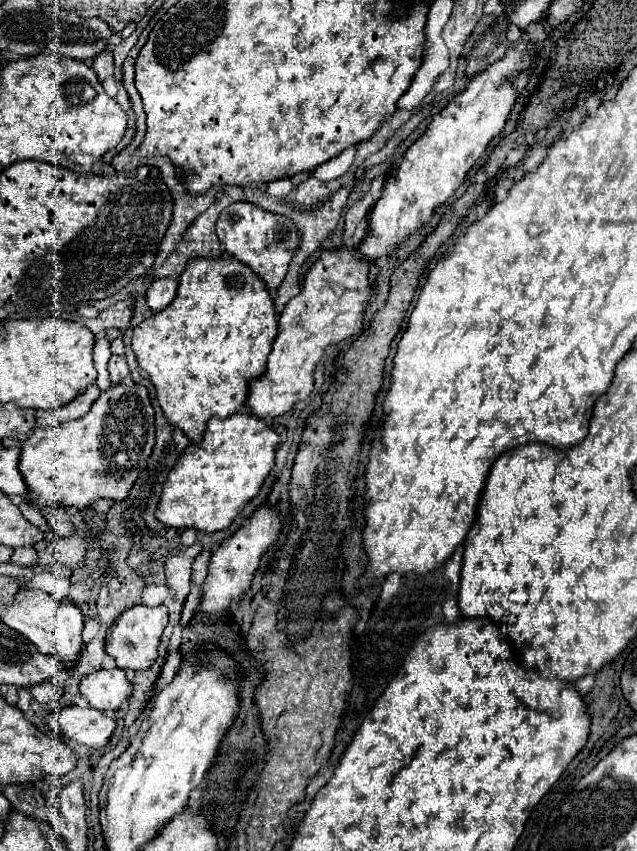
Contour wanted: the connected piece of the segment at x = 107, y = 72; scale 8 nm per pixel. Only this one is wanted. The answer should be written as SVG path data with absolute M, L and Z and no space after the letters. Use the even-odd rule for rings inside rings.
M109 49L103 51L101 55L97 55L97 57L93 59L93 69L95 69L95 73L97 73L97 77L99 77L101 81L113 75L115 65L113 65L113 55L111 55Z

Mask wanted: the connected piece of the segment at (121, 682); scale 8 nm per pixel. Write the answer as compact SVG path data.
M99 669L95 673L89 673L81 677L79 693L89 701L91 707L99 711L117 711L123 701L131 695L133 687L129 679L125 677L123 669Z

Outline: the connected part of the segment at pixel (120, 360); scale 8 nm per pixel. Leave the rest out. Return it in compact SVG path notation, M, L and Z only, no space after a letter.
M111 355L111 359L109 359L109 373L111 373L111 383L113 385L121 383L129 375L125 355Z

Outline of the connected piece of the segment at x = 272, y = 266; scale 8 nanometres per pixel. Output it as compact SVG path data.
M249 201L231 203L225 207L217 219L217 237L223 245L223 249L237 257L239 261L247 263L269 289L277 289L287 273L289 261L293 259L293 253L299 247L299 231L297 225L287 217L279 213L271 213L265 209L259 209L257 205Z

